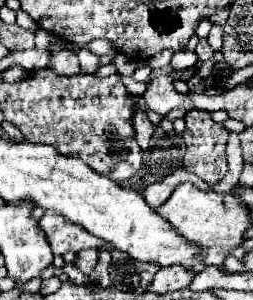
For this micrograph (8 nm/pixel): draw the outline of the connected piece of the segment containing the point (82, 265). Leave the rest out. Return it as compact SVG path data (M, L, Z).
M81 249L81 251L77 253L73 265L75 265L79 271L83 271L83 273L89 275L89 273L95 269L95 265L97 265L97 251L95 251L95 249Z

